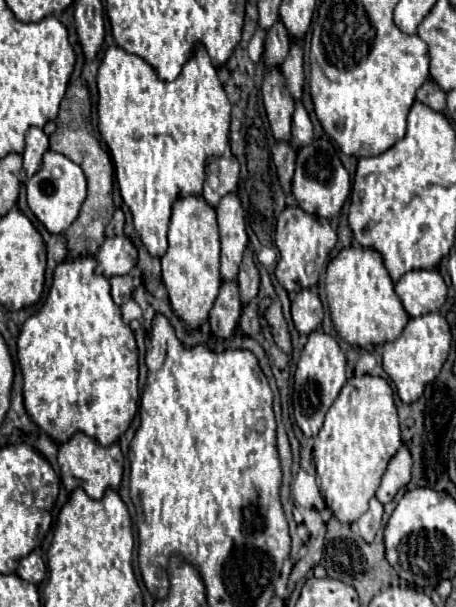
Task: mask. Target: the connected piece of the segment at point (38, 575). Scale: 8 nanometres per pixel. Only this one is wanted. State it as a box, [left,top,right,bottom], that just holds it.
[16,552,46,584]

